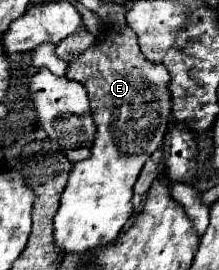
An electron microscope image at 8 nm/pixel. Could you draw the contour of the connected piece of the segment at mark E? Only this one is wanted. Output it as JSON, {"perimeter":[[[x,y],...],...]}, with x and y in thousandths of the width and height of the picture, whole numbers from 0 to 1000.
{"perimeter":[[[571,100],[553,122],[489,122],[489,144],[452,144],[425,174],[333,219],[333,233],[306,241],[297,285],[361,300],[397,330],[443,493],[416,544],[416,581],[352,596],[324,626],[315,670],[279,722],[279,767],[251,796],[251,893],[288,937],[406,937],[443,915],[516,900],[607,789],[607,685],[662,596],[735,544],[772,470],[772,263],[753,263],[753,248],[726,233],[680,233],[635,181],[626,122],[598,100]]]}

